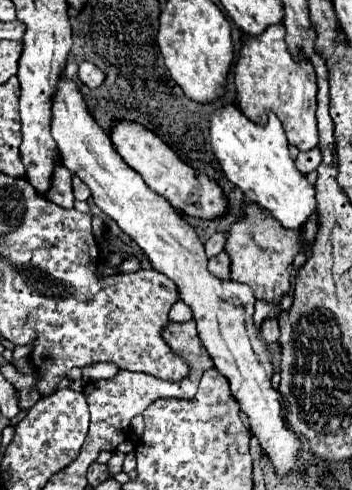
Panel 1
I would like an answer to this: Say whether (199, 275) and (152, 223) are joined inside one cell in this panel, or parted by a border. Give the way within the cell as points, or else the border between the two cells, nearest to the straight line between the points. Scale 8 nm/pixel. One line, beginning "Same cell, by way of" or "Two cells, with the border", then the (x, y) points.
Same cell, by way of (180, 260), (152, 236)

